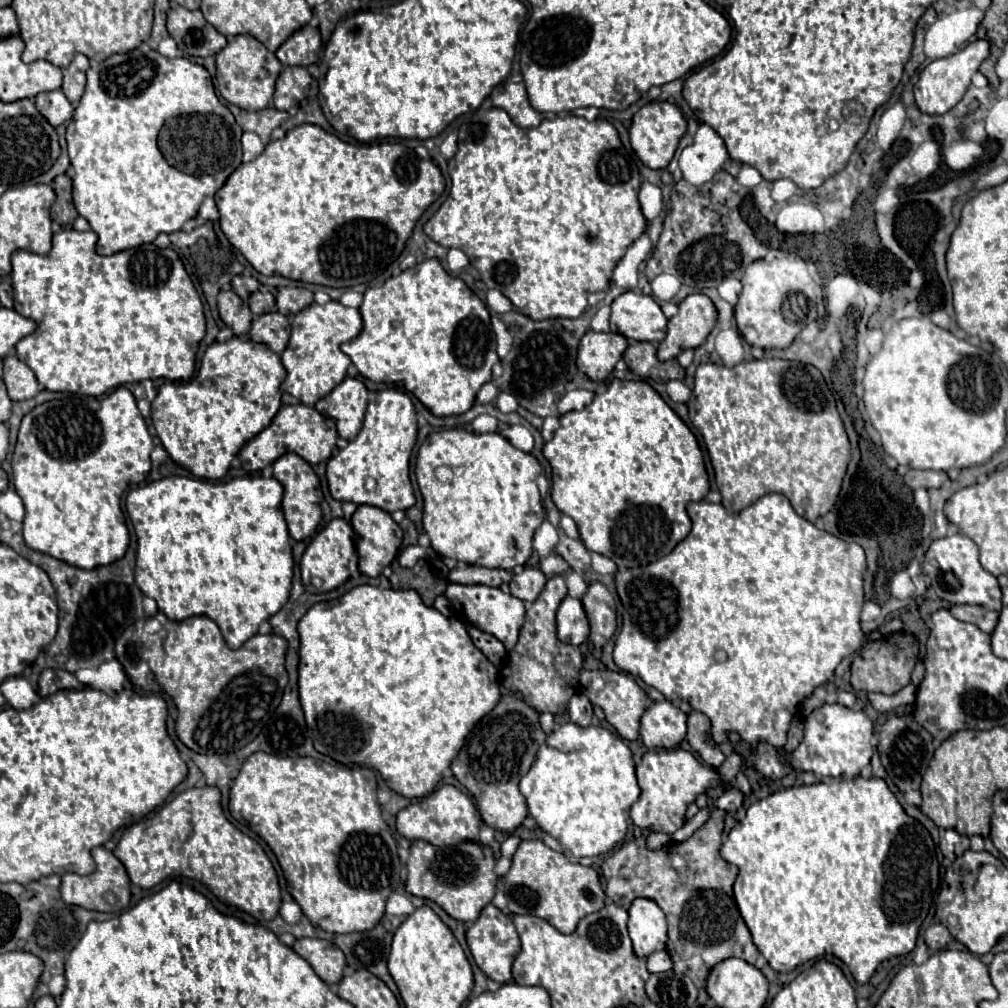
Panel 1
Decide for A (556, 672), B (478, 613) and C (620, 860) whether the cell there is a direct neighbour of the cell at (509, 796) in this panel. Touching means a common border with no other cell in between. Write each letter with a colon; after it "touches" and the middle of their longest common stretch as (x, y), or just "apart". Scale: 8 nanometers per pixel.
A: touches (524, 701)
B: apart
C: apart

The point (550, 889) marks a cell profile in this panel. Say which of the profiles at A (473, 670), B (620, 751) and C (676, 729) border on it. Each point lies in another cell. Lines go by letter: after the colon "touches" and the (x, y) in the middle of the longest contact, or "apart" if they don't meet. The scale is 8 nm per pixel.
A: apart
B: touches (569, 855)
C: apart

